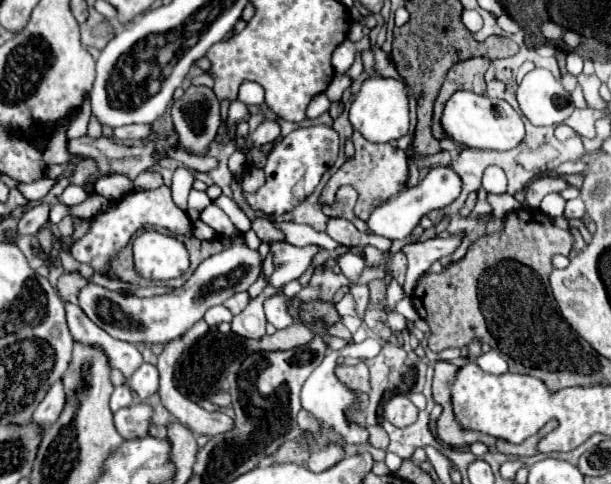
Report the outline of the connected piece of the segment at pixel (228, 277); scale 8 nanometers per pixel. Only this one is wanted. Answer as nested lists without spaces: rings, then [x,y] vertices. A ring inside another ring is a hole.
[[[208,205],[206,209],[202,209],[198,219],[202,219],[206,225],[210,225],[220,235],[228,237],[230,245],[224,251],[202,261],[198,265],[198,269],[194,271],[194,275],[182,287],[174,289],[168,295],[138,299],[132,295],[122,295],[118,291],[110,291],[100,285],[88,283],[78,293],[80,309],[114,339],[128,341],[128,343],[168,343],[168,341],[184,335],[196,321],[200,321],[204,317],[204,313],[210,307],[224,303],[228,297],[232,297],[240,291],[248,291],[248,287],[262,273],[260,253],[250,249],[242,241],[242,233],[234,227],[234,223],[228,219],[228,215],[220,207]]]

